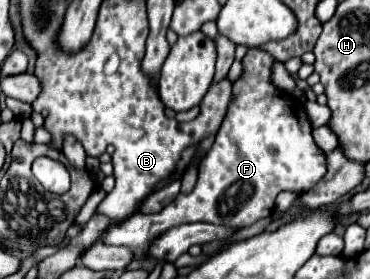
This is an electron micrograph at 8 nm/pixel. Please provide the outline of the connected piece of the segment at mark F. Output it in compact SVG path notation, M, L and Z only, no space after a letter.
M247 50L243 72L233 84L233 96L215 142L199 164L197 184L191 194L179 194L157 214L133 214L121 224L113 224L101 236L107 246L129 246L137 258L149 256L153 238L161 232L189 224L211 222L225 226L251 226L273 212L275 196L283 190L311 190L327 170L327 154L313 140L313 126L303 102L277 88L271 80L277 60L265 50Z

